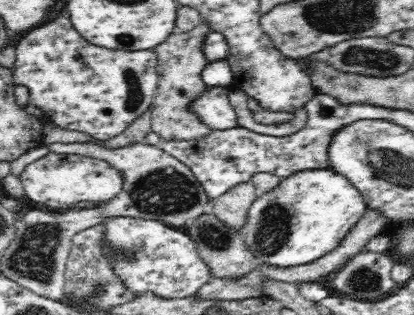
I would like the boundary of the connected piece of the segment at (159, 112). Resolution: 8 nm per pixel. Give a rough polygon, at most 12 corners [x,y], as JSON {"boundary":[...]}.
{"boundary":[[203,21],[153,48],[151,127],[161,142],[213,131],[190,104],[206,90]]}

